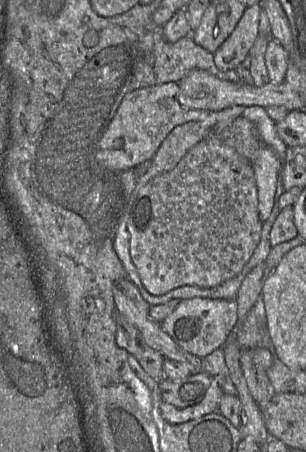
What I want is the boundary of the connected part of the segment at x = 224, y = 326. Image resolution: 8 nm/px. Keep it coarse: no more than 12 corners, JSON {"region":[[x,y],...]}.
{"region":[[180,300],[160,322],[200,358],[237,328],[236,300]]}

